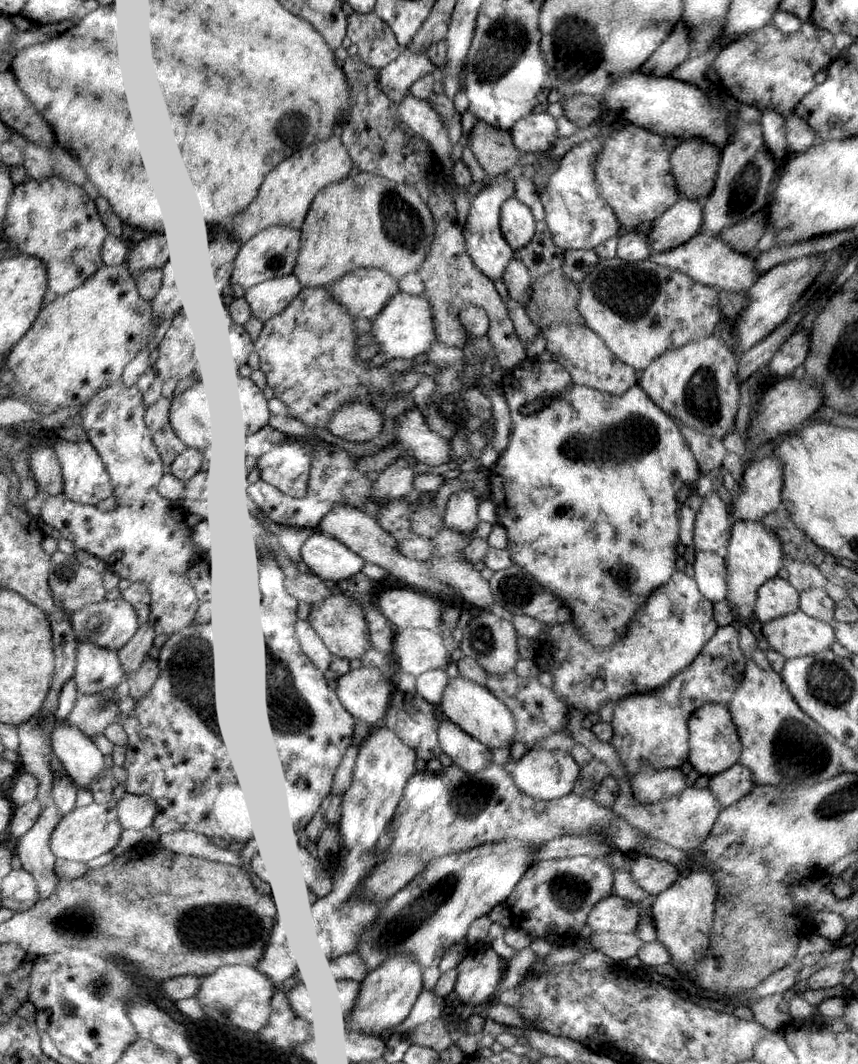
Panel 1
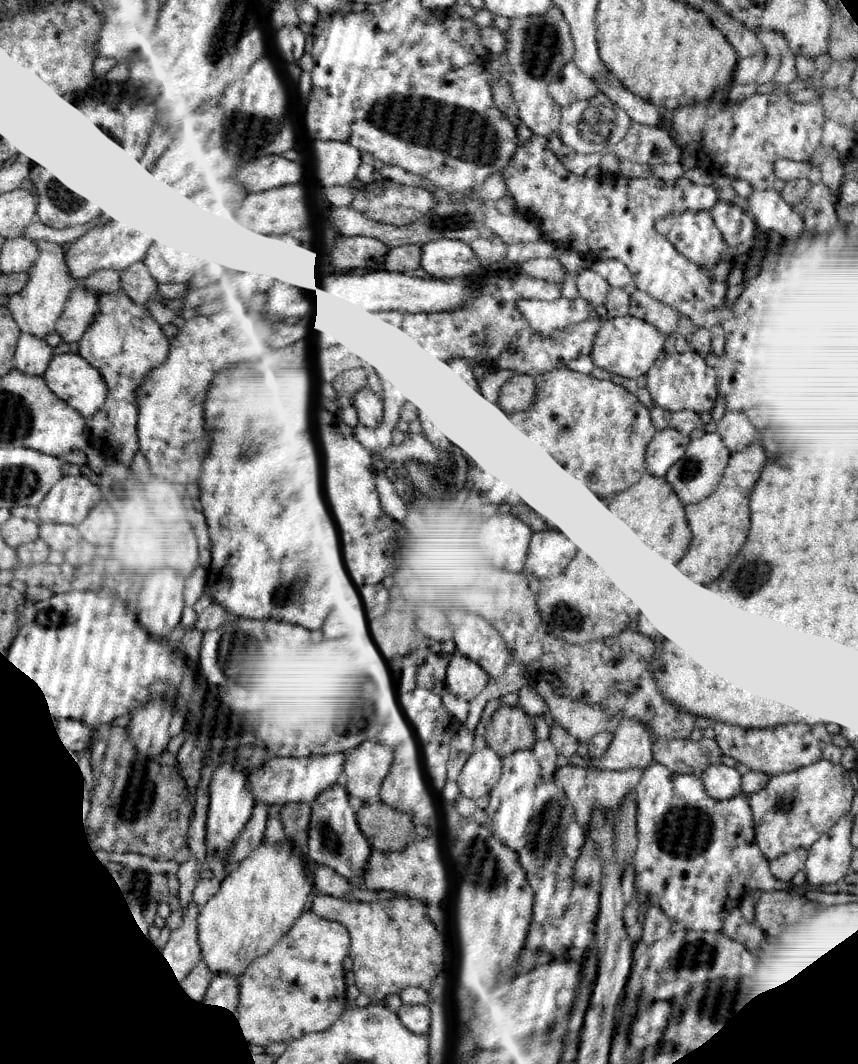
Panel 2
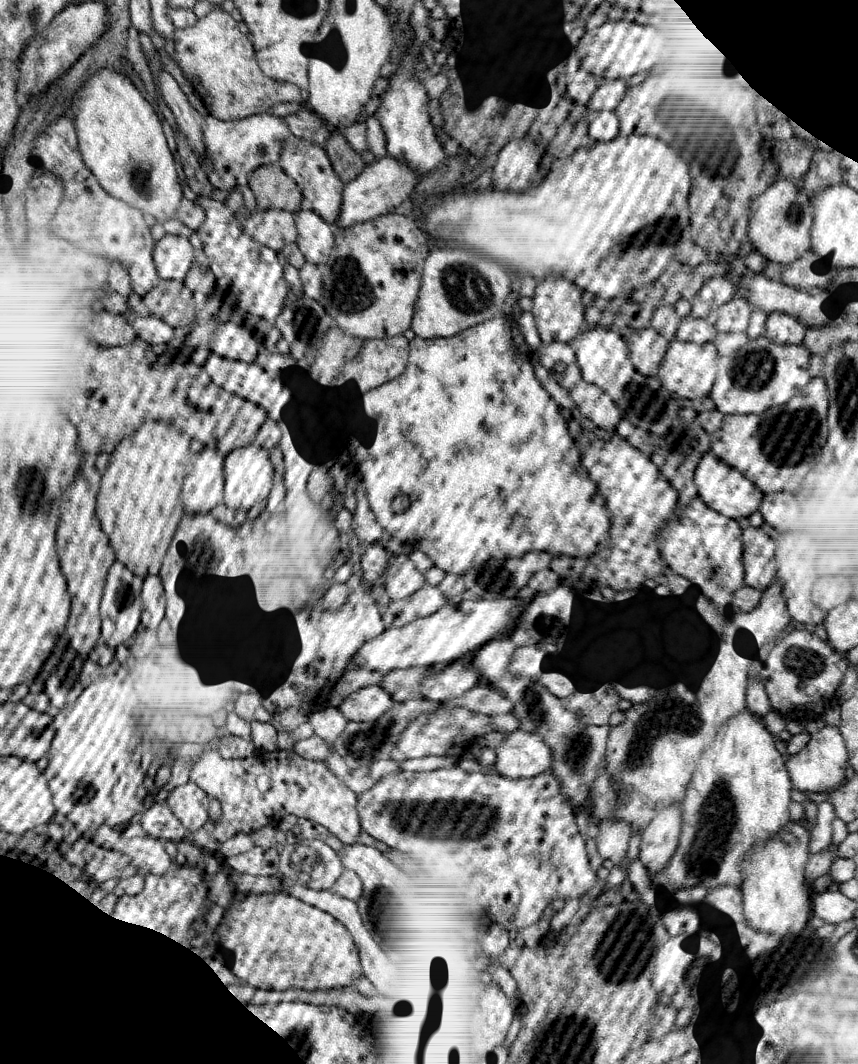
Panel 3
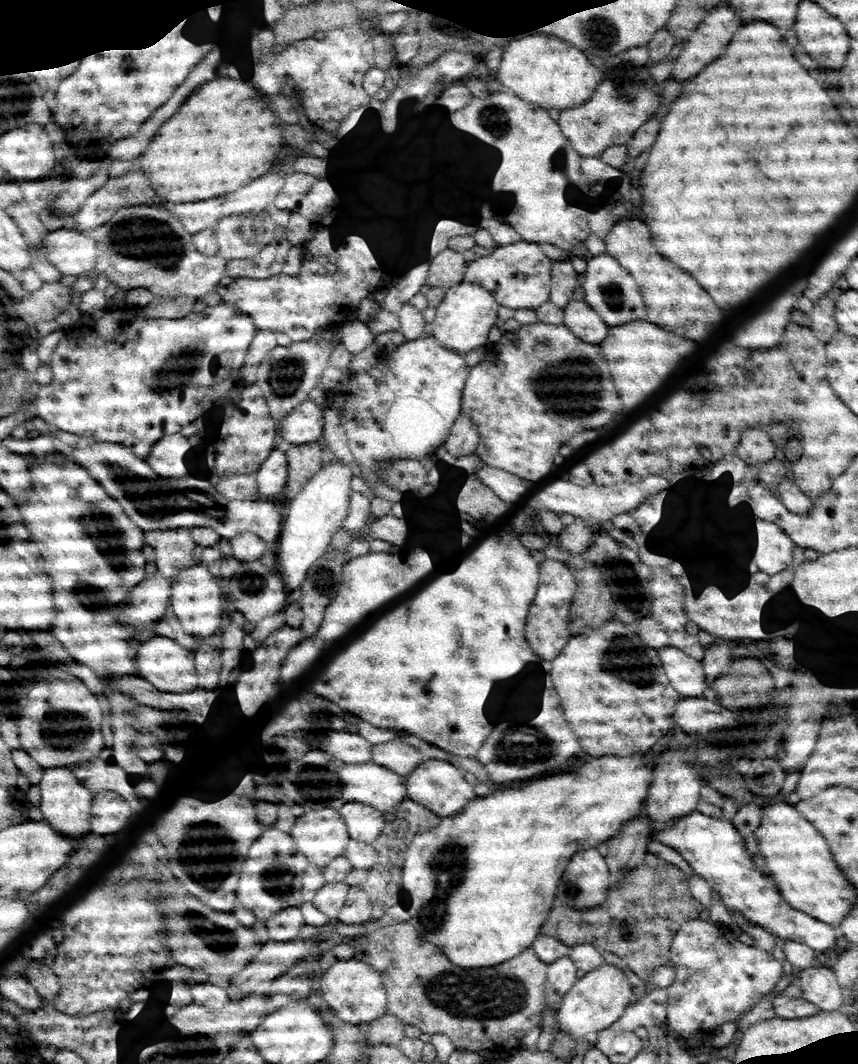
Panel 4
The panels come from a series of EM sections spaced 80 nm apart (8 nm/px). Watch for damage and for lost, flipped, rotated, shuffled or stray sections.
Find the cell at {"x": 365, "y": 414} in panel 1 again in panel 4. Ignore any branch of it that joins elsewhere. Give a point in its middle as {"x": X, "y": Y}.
{"x": 463, "y": 441}

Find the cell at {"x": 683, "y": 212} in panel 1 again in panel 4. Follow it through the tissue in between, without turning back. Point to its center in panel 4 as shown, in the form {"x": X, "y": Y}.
{"x": 686, "y": 676}

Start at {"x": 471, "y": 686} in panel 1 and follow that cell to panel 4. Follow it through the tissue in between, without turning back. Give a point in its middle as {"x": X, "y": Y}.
{"x": 196, "y": 602}

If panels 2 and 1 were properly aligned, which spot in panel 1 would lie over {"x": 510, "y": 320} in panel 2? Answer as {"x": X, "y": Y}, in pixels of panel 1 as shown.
{"x": 319, "y": 488}

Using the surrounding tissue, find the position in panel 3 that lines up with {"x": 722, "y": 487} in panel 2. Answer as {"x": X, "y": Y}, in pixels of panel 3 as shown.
{"x": 95, "y": 590}

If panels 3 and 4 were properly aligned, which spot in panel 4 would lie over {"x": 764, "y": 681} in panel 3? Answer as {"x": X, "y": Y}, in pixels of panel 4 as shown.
{"x": 78, "y": 684}

